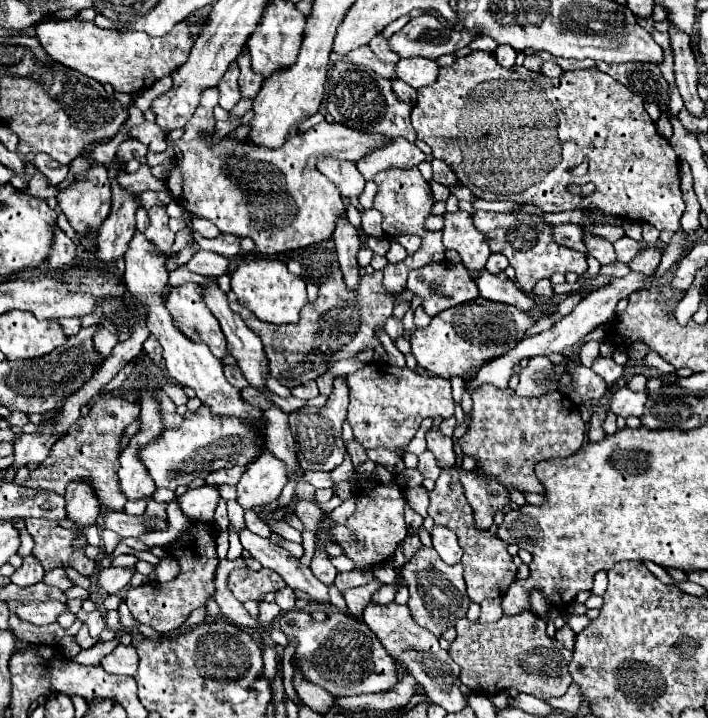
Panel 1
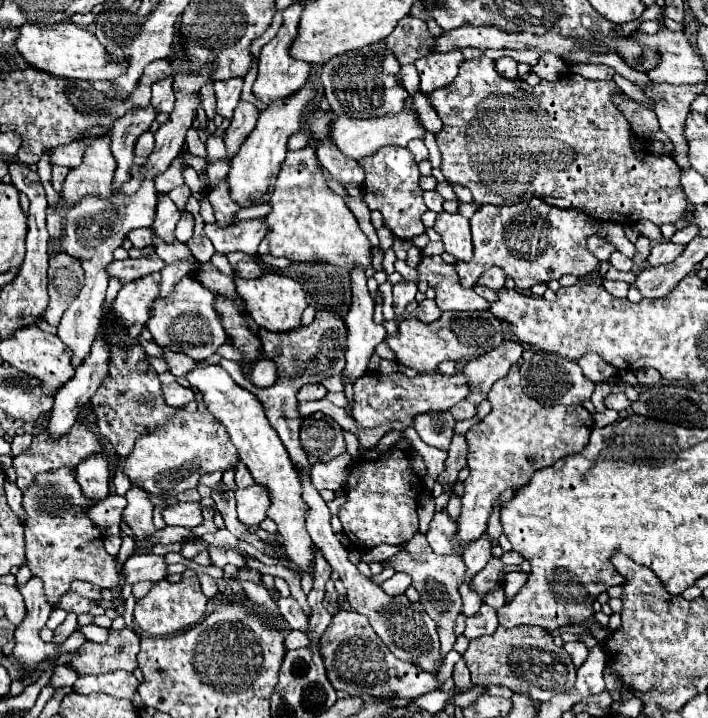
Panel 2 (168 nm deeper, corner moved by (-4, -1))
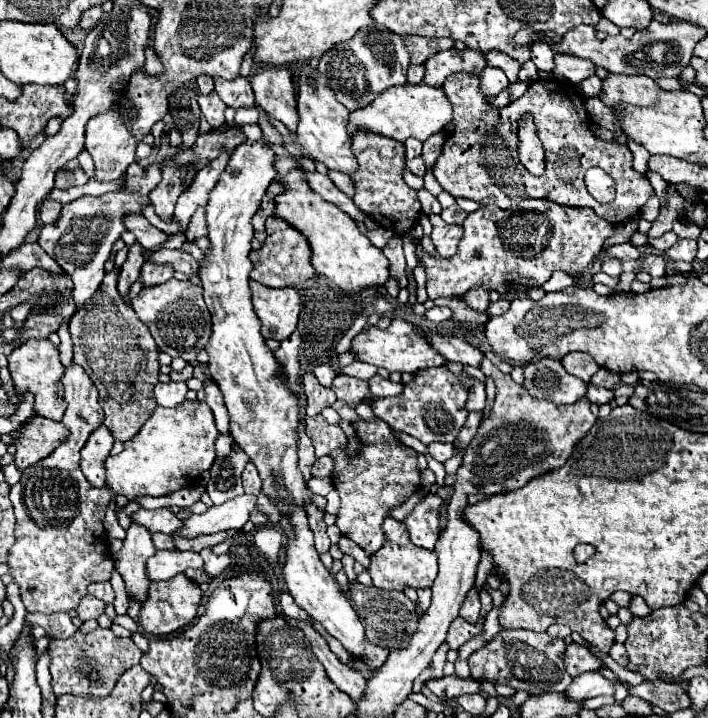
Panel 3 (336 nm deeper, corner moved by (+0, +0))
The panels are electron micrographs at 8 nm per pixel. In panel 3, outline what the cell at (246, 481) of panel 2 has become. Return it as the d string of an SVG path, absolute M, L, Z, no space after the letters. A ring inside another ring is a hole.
M251 461L245 465L245 471L243 471L243 487L245 487L245 493L251 493L251 495L261 493L261 477Z

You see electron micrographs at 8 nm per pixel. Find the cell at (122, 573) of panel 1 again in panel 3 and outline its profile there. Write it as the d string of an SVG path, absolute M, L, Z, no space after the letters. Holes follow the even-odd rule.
M157 551L149 561L147 561L147 573L149 579L153 581L165 581L171 579L185 569L201 569L203 561L199 553L193 551Z

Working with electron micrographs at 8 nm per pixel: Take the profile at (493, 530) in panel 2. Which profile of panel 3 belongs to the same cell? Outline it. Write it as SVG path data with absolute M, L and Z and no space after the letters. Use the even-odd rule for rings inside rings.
M482 551L475 580L475 586L477 587L478 591L480 591L482 586L486 583L486 579L490 574L491 569L492 569L491 555L490 553L487 553L487 551Z

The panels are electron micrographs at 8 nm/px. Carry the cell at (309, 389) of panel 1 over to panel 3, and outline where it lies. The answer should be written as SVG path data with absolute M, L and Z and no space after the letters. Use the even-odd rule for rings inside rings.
M305 373L303 375L303 387L305 387L305 395L307 395L307 415L313 417L317 413L321 413L325 407L335 403L335 393L327 387L323 387L313 373Z

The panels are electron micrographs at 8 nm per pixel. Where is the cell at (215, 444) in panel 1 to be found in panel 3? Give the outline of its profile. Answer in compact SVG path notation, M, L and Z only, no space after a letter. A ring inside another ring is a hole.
M185 401L177 407L157 407L153 411L153 415L149 417L149 421L141 427L141 431L125 441L125 449L119 455L109 455L105 459L105 477L107 477L107 487L113 489L115 495L123 495L129 501L137 499L137 497L163 497L169 495L181 487L187 487L187 483L191 481L191 477L201 475L203 471L209 469L209 465L213 465L215 461L215 439L217 439L219 431L215 427L215 419L211 409L207 407L205 401Z

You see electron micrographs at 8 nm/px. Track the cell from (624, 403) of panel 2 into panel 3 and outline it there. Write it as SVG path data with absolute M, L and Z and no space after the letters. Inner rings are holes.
M587 385L587 393L585 397L591 401L591 403L597 403L597 405L603 405L603 403L609 403L613 399L613 391L611 389L605 389L605 387L597 387L597 385Z

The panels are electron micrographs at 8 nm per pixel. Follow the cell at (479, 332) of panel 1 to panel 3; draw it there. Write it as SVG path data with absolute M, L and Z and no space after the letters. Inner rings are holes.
M393 319L391 327L385 329L385 331L377 329L377 327L361 331L353 339L349 351L355 355L357 361L369 363L369 365L375 365L375 367L385 367L389 373L393 373L393 371L399 371L399 373L417 373L421 369L439 367L439 365L447 363L435 349L429 347L427 337L421 331L417 331L413 323L409 323L405 319Z

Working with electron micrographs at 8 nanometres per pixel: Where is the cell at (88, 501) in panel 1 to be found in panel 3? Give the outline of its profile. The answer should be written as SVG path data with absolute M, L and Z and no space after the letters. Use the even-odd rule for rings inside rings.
M101 425L91 433L85 447L81 449L81 471L85 473L93 487L105 485L103 461L109 457L111 447L113 447L111 431L105 425Z

